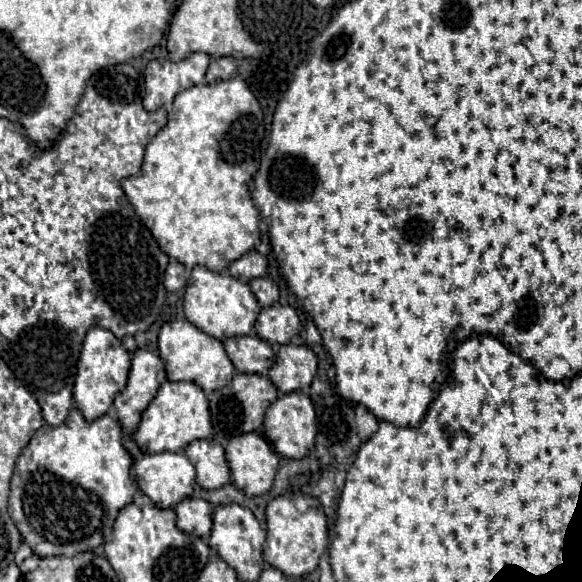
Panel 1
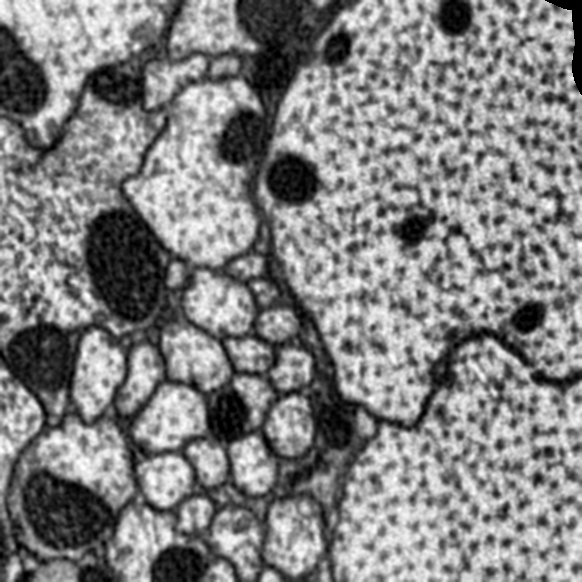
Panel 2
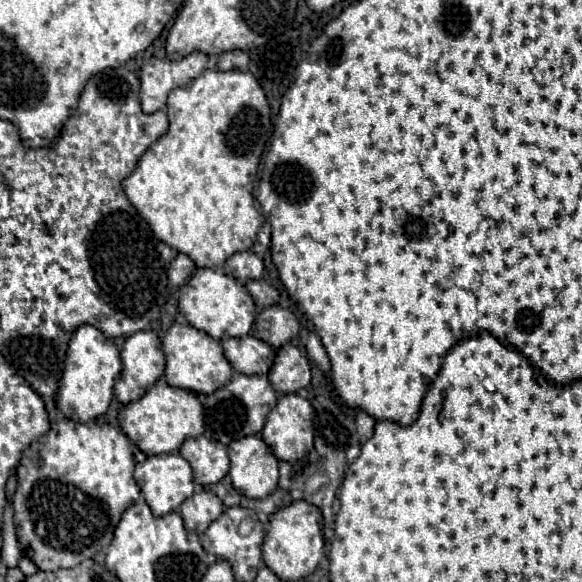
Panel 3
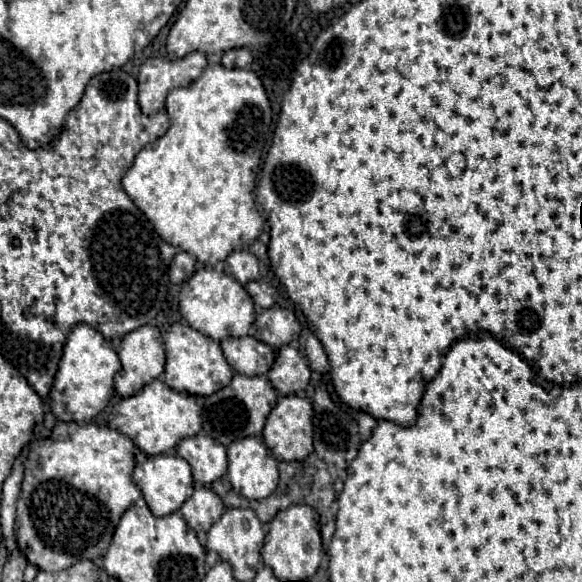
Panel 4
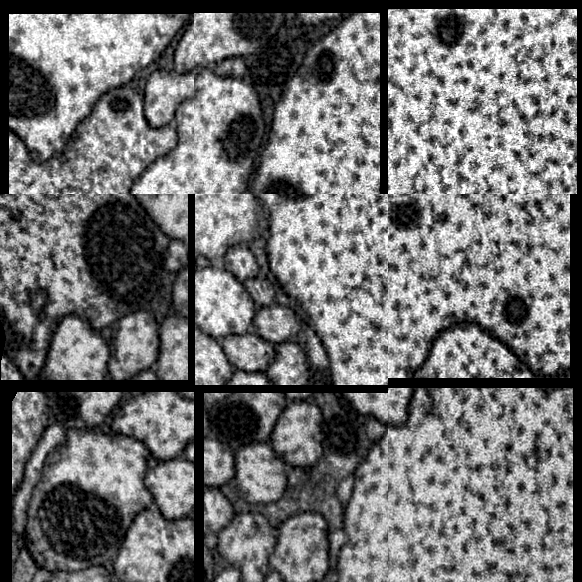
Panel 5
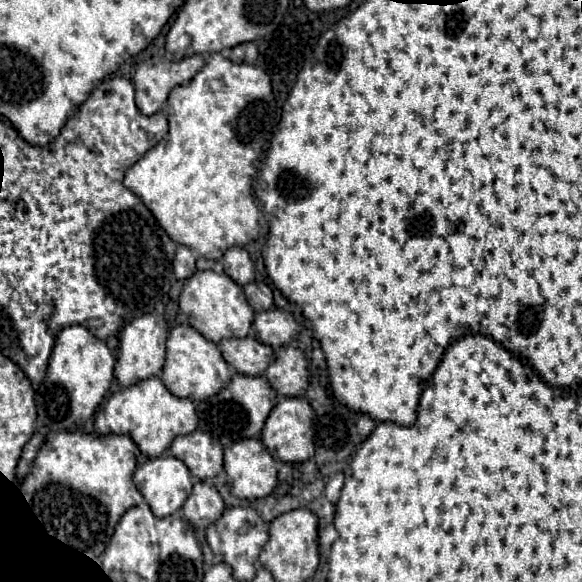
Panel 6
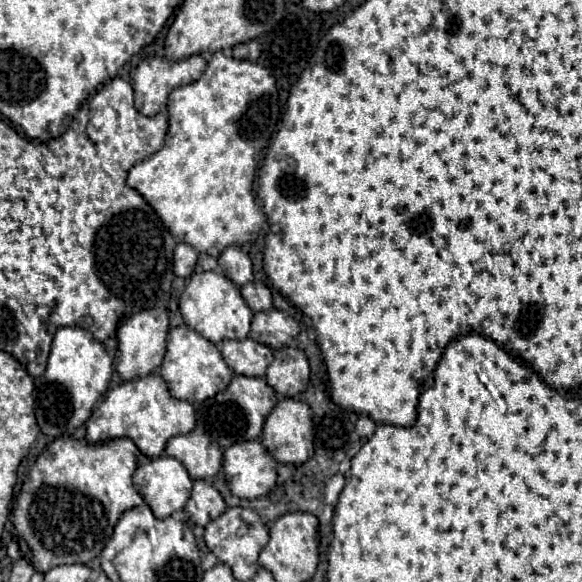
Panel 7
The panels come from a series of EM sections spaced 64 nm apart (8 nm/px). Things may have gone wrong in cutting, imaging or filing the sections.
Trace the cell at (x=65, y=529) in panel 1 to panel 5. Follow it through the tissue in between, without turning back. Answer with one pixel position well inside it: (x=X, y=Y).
(x=90, y=490)

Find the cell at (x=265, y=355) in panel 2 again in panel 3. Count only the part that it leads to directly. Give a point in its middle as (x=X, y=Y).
(x=249, y=355)

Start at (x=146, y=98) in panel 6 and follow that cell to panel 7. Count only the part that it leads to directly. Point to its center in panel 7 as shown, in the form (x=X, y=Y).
(x=155, y=78)

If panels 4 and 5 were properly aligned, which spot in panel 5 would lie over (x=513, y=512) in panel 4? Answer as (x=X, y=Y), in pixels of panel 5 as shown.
(x=504, y=512)

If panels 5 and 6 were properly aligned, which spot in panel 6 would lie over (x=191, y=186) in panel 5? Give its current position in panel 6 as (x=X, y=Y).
(x=183, y=173)

